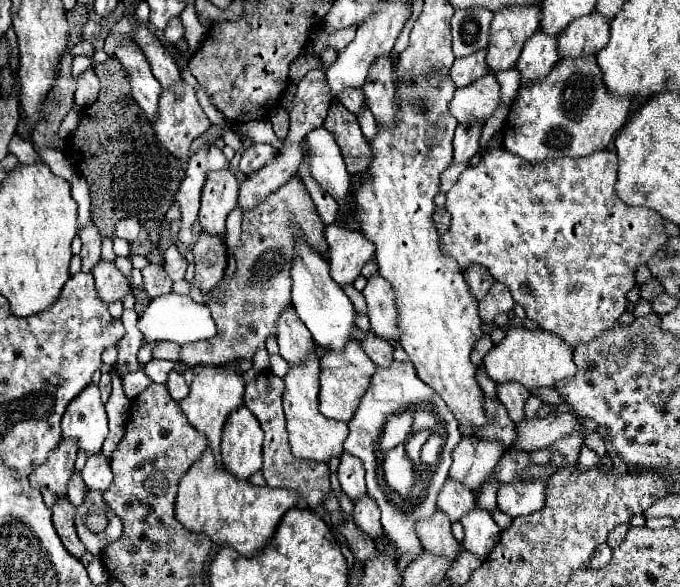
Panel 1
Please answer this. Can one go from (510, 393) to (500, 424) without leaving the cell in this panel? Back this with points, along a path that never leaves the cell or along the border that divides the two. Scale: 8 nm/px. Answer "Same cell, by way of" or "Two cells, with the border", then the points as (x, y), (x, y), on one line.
Two cells, with the border (498, 399), (498, 401), (501, 401), (505, 405), (509, 418), (516, 425)

